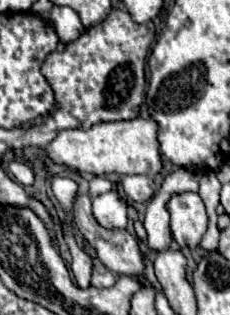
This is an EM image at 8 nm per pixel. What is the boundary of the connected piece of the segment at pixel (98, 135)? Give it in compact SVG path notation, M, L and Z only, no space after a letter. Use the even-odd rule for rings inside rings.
M131 119L97 123L91 129L65 129L49 145L47 153L55 163L63 163L71 169L85 171L91 175L149 175L155 177L163 169L163 157L157 141L157 121L153 119Z

